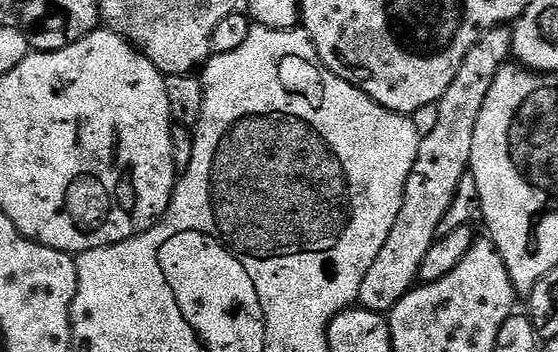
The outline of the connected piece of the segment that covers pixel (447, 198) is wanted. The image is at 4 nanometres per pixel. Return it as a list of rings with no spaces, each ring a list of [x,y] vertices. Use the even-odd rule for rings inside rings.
[[[505,24],[492,30],[484,31],[484,35],[466,52],[466,60],[462,60],[462,68],[458,68],[458,76],[450,80],[450,88],[446,88],[438,108],[438,124],[420,139],[418,156],[414,160],[414,168],[410,168],[410,176],[406,180],[402,212],[398,212],[398,220],[394,220],[394,228],[390,228],[390,236],[386,236],[386,244],[382,244],[382,252],[374,256],[374,264],[370,264],[370,272],[362,276],[362,288],[358,288],[358,302],[365,310],[373,310],[382,315],[402,300],[417,285],[422,259],[436,242],[438,224],[442,224],[442,216],[454,204],[454,196],[458,192],[458,184],[462,184],[462,176],[470,173],[470,152],[474,148],[474,128],[478,128],[478,116],[482,116],[482,104],[486,104],[486,96],[490,96],[490,88],[503,66],[509,65],[512,52],[513,27]]]

